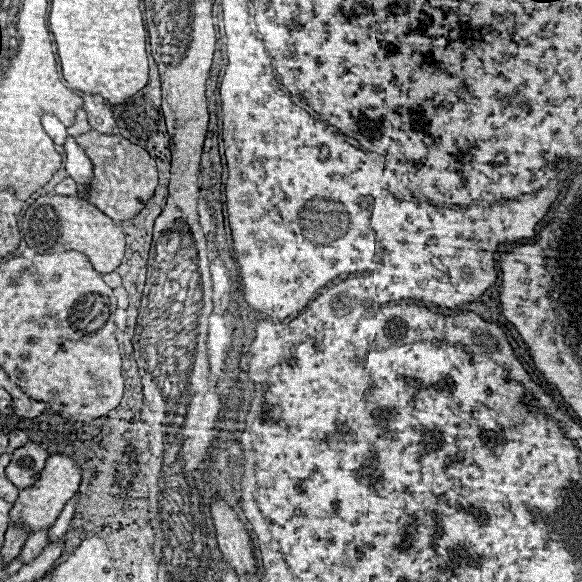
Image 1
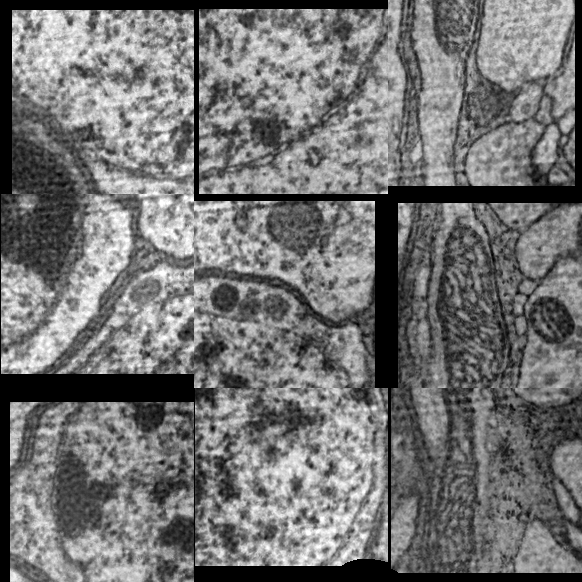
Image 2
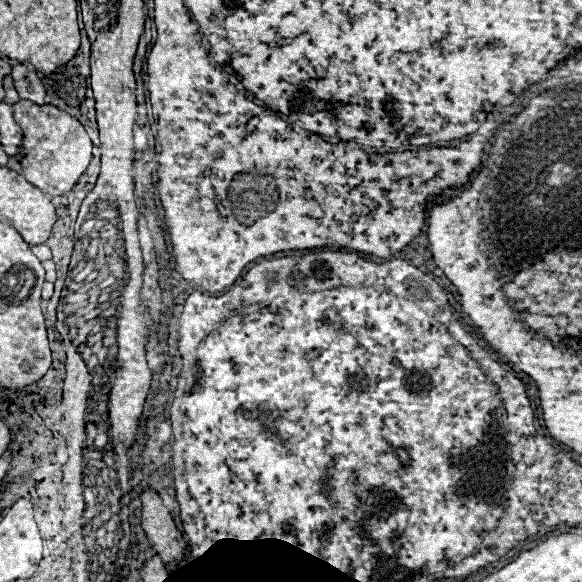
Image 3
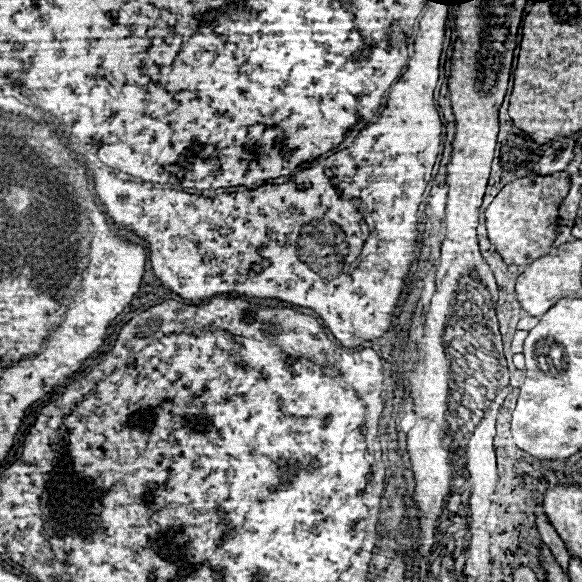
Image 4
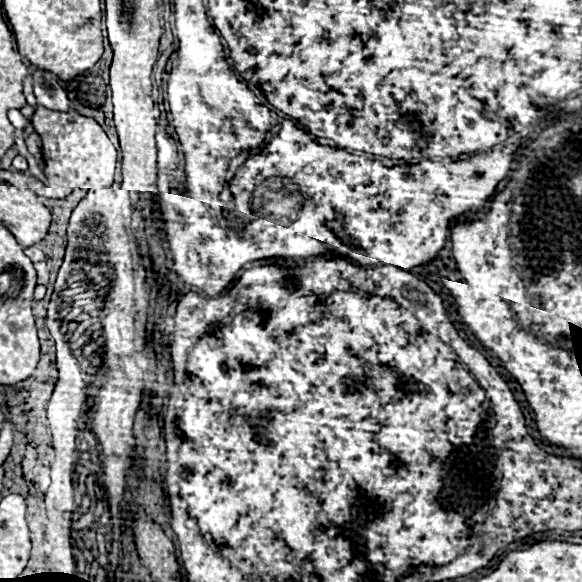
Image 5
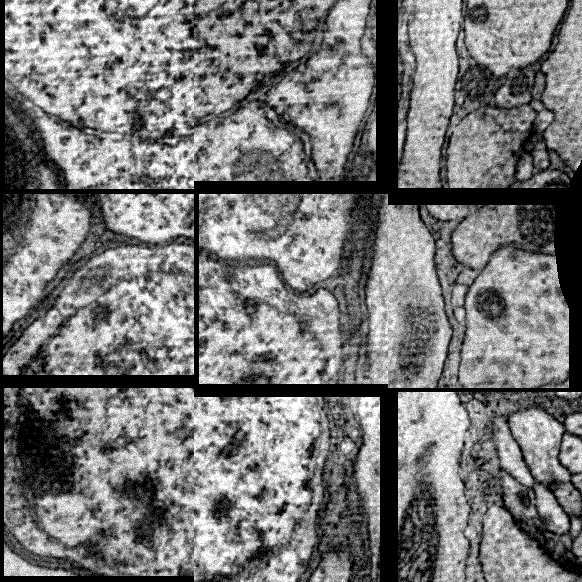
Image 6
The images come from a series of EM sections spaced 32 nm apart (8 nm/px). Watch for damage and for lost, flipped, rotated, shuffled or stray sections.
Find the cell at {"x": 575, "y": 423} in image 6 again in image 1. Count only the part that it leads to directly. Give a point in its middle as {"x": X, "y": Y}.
{"x": 17, "y": 438}

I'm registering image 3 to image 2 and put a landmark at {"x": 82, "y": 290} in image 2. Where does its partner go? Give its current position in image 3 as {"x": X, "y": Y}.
{"x": 477, "y": 286}

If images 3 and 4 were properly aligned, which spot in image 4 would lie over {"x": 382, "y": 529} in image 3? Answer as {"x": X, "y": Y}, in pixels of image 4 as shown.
{"x": 165, "y": 569}

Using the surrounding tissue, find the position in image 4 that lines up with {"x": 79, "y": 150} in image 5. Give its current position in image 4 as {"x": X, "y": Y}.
{"x": 521, "y": 211}

